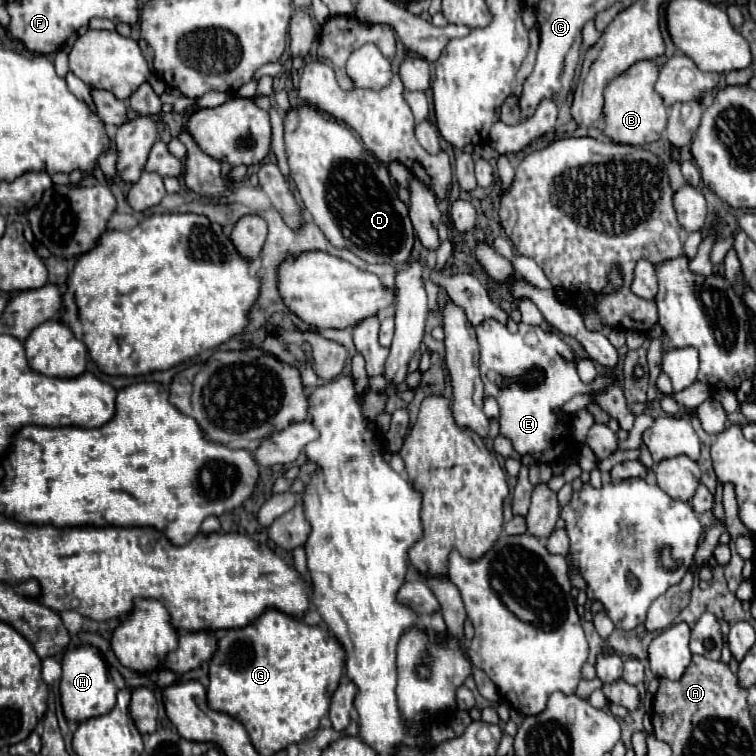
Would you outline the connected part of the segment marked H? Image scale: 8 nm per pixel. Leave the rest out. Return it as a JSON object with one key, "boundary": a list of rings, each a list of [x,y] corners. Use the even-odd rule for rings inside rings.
{"boundary":[[[82,645],[68,651],[62,659],[62,681],[60,681],[60,697],[64,715],[68,721],[86,721],[96,715],[106,715],[116,704],[118,689],[108,677],[106,663],[102,653],[92,645]]]}

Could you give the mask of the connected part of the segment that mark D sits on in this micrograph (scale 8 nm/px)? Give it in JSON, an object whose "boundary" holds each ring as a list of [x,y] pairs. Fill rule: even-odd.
{"boundary":[[[304,103],[286,111],[284,143],[298,195],[334,247],[344,247],[368,263],[402,265],[408,261],[414,245],[408,207],[398,199],[386,165],[382,163],[380,177],[380,161],[364,149],[354,131]]]}

